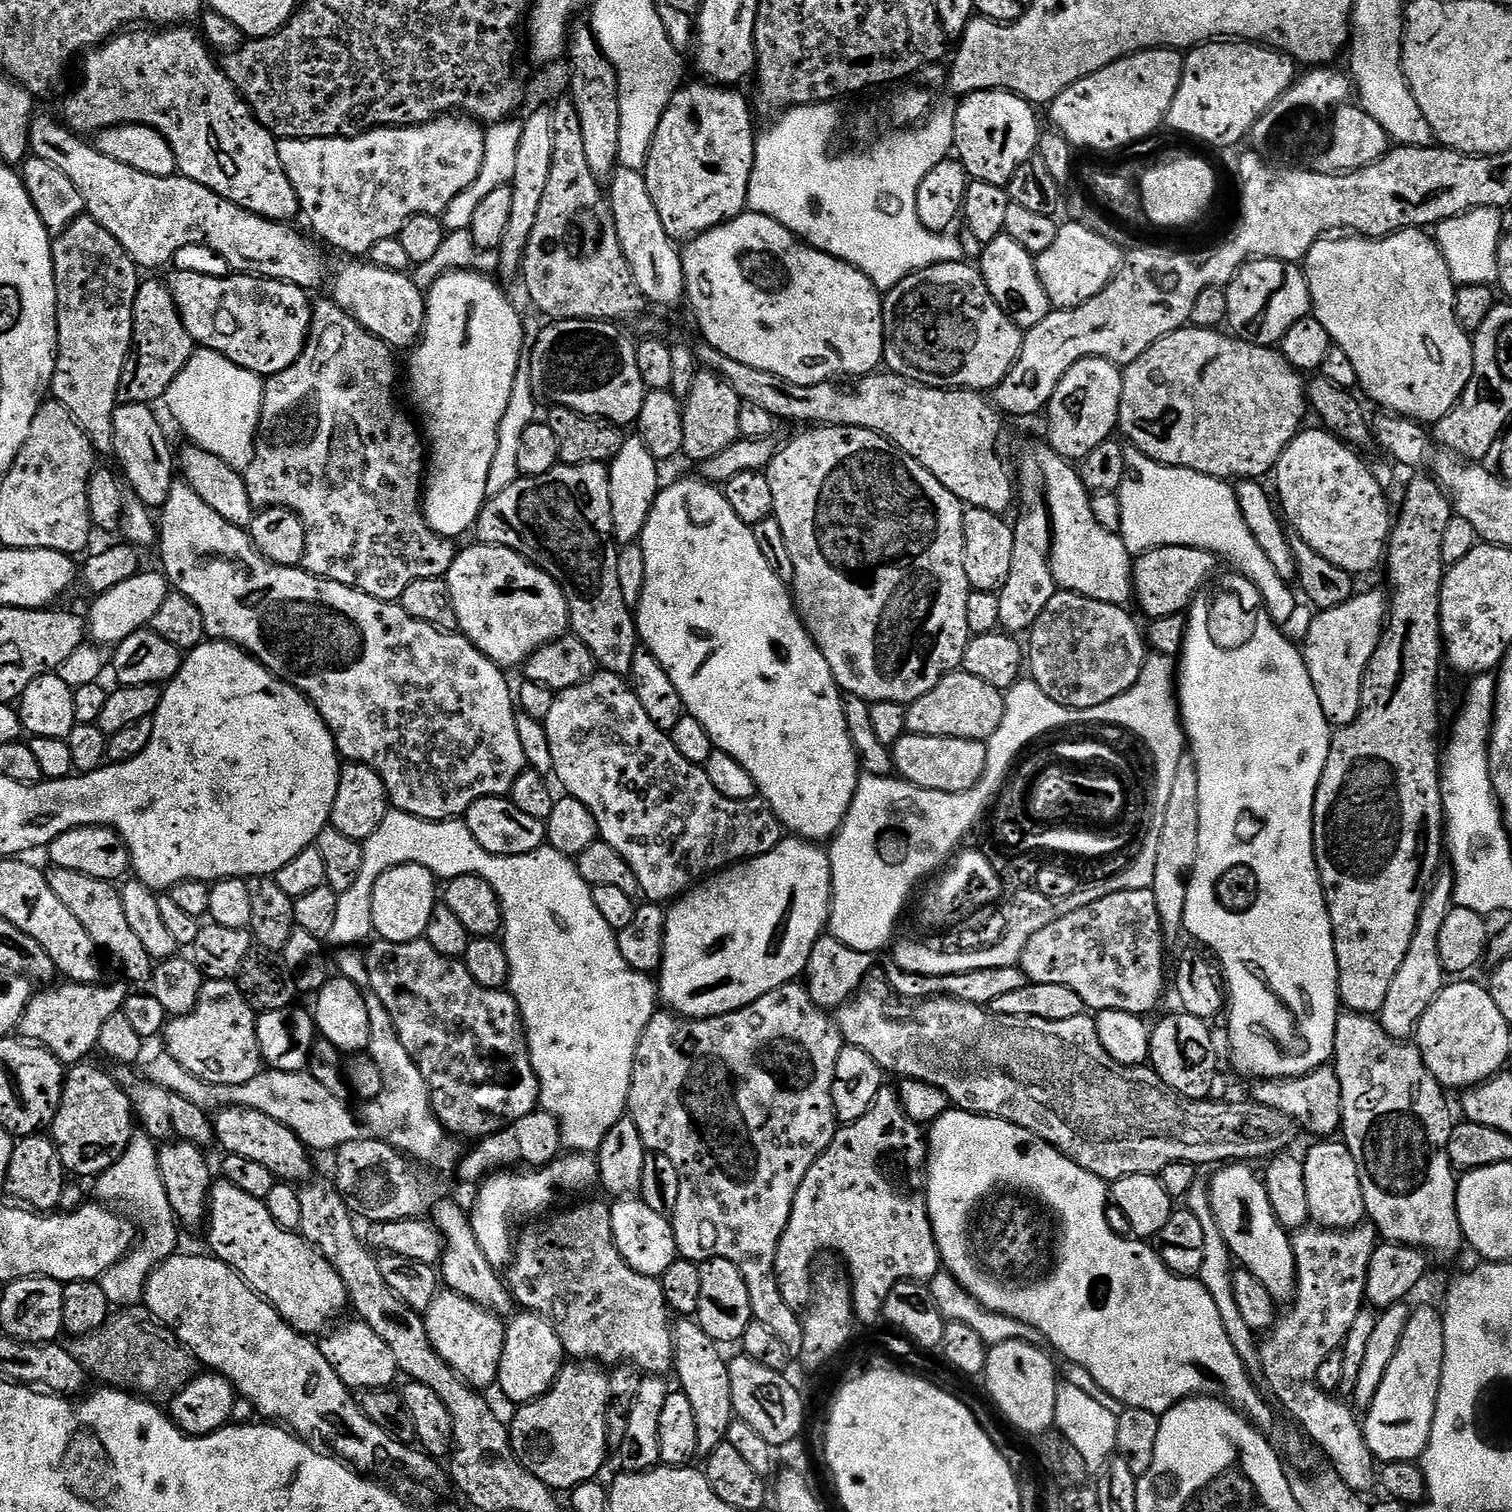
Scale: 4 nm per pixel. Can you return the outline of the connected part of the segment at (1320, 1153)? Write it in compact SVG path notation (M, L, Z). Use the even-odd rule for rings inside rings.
M1328 1138L1323 1142L1316 1142L1316 1145L1314 1145L1308 1153L1303 1153L1302 1159L1304 1161L1304 1169L1306 1170L1306 1195L1308 1201L1310 1201L1310 1214L1312 1215L1312 1220L1315 1221L1319 1227L1347 1230L1349 1228L1357 1228L1359 1224L1365 1223L1368 1211L1366 1210L1366 1198L1362 1198L1362 1182L1358 1178L1358 1162L1354 1162L1354 1154L1350 1154L1347 1144L1343 1142L1337 1142L1337 1144L1335 1144L1336 1142L1335 1139Z

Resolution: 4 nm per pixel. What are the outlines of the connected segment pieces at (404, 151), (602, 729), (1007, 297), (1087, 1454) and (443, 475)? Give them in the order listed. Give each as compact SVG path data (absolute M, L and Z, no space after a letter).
M460 114L438 116L435 120L425 124L407 124L405 128L371 128L361 136L331 136L330 138L314 138L313 140L280 140L278 143L278 158L282 158L282 170L286 170L286 178L294 186L298 194L298 202L303 219L308 219L308 224L321 236L319 239L325 245L345 252L348 258L364 258L371 253L374 246L383 240L395 240L400 235L402 226L415 216L440 216L448 209L450 202L458 198L475 182L482 170L482 158L486 158L486 142L484 141L485 129L477 121L465 118Z
M600 670L586 682L573 688L567 688L564 692L556 693L554 706L550 709L550 714L546 714L542 723L546 730L546 738L550 738L550 754L554 758L552 770L555 779L560 779L560 784L564 787L563 791L567 795L578 798L578 802L582 802L582 806L586 806L586 810L590 810L590 814L594 814L596 825L600 831L599 839L614 846L614 850L618 850L618 854L622 854L622 858L626 858L630 870L634 870L634 874L638 878L638 886L645 901L661 906L667 905L683 896L689 888L699 884L701 880L731 865L739 864L741 860L752 860L756 856L766 854L770 850L774 850L774 846L780 844L782 825L780 819L772 813L769 804L762 798L731 800L718 794L718 790L714 790L714 782L710 782L703 767L686 762L686 758L682 758L682 754L678 754L678 746L674 746L671 735L658 730L658 726L654 726L654 722L650 722L646 710L642 710L642 702L638 702L638 698L632 693L631 683L625 677Z
M1003 235L994 238L994 242L983 245L978 257L978 267L994 302L1002 306L1002 310L1022 330L1038 326L1042 318L1046 318L1053 311L1050 298L1038 278L1036 257L1030 255L1014 238Z
M1063 1361L1059 1375L1069 1384L1061 1383L1056 1389L1055 1420L1057 1431L1070 1439L1086 1462L1089 1475L1096 1476L1105 1471L1108 1461L1115 1455L1117 1446L1117 1417L1125 1410L1124 1404L1106 1393L1091 1377L1085 1367Z
M461 271L450 272L438 278L427 295L427 312L425 314L425 326L423 335L418 343L411 349L412 357L408 360L408 388L412 391L412 404L420 411L419 423L422 425L422 436L426 441L426 487L422 492L422 507L424 517L439 536L445 538L457 538L463 532L471 533L476 527L476 519L480 516L486 501L489 499L488 479L490 478L490 466L494 463L494 454L498 450L498 434L502 414L506 414L506 406L510 402L510 390L514 390L514 378L518 374L518 362L522 354L522 338L524 337L525 321L520 321L514 305L508 301L508 296L495 284L491 275L480 272Z

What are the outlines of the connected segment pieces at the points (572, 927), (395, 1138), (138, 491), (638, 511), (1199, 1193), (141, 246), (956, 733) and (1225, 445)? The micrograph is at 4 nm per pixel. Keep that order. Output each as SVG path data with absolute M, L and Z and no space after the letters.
M390 810L386 814L386 818L382 822L382 826L378 826L378 830L374 830L374 834L370 834L370 838L363 841L364 857L362 858L362 874L358 874L358 882L354 882L354 886L350 886L350 890L340 893L338 898L338 914L334 921L334 926L330 933L327 943L336 948L344 948L337 956L334 956L334 968L336 968L343 979L354 982L355 984L364 986L368 982L368 961L365 953L355 952L352 947L355 944L363 942L367 936L373 935L372 927L374 926L374 882L378 882L378 878L382 878L382 874L386 874L386 870L394 870L403 864L421 864L426 866L426 870L430 870L432 875L437 878L443 878L445 881L456 879L457 876L477 876L486 882L490 882L490 886L494 890L494 894L498 894L500 899L500 909L504 915L504 923L502 925L502 943L506 950L506 958L510 958L510 974L506 985L507 991L512 993L516 999L516 1005L520 1007L520 1015L524 1017L524 1027L528 1033L528 1049L532 1055L532 1065L536 1071L536 1077L540 1083L540 1102L539 1107L543 1111L550 1113L560 1123L561 1138L563 1147L572 1154L595 1154L602 1146L602 1140L606 1138L606 1134L610 1134L614 1124L619 1120L625 1119L628 1110L628 1095L630 1094L630 1086L632 1085L632 1071L634 1070L634 1058L638 1050L638 1042L642 1038L642 1034L646 1030L646 1026L650 1022L650 1018L658 1010L658 988L654 983L653 977L646 972L639 972L630 966L626 966L626 958L622 958L622 950L618 950L618 942L616 941L616 931L606 923L599 912L598 906L594 906L594 894L592 893L592 885L586 883L582 878L582 874L576 869L576 862L573 857L562 854L558 850L547 846L534 850L530 854L518 854L517 856L499 856L498 854L490 854L490 850L482 850L482 846L478 846L474 834L470 834L470 830L464 825L463 819L455 820L423 820L417 816L411 816L405 812L397 812Z
M371 990L364 992L364 1001L370 1014L372 1031L368 1048L374 1062L378 1062L378 1070L382 1070L382 1094L363 1105L364 1128L368 1132L364 1132L363 1126L356 1121L355 1114L347 1108L349 1105L330 1094L330 1090L320 1088L311 1074L261 1070L254 1078L250 1078L250 1082L242 1082L242 1086L222 1086L199 1080L194 1074L190 1074L190 1070L178 1066L172 1056L161 1054L149 1066L147 1079L205 1110L253 1108L262 1114L270 1114L270 1118L294 1130L294 1134L298 1134L298 1138L315 1151L317 1148L320 1152L331 1153L348 1142L361 1139L367 1133L371 1139L381 1140L392 1148L397 1148L417 1165L429 1164L436 1172L455 1173L462 1157L462 1149L456 1145L459 1144L457 1137L446 1131L432 1113L426 1082L414 1058L406 1054L406 1046L402 1046L402 1038L398 1038L390 1010L382 1006L382 998L375 996Z
M120 404L117 407L114 414L112 452L120 463L119 471L131 495L142 501L148 509L159 510L170 498L170 486L174 479L174 448L172 452L168 436L152 411L146 404Z
M638 434L625 438L622 450L618 450L618 454L607 465L612 536L616 539L617 545L623 546L639 541L642 530L650 518L650 510L662 487L660 468L661 465L654 458L654 454L646 450L646 442L642 442Z
M1197 1178L1190 1194L1186 1198L1186 1208L1198 1218L1198 1223L1202 1226L1204 1237L1206 1238L1206 1251L1202 1257L1202 1270L1198 1277L1201 1286L1214 1298L1214 1306L1218 1306L1218 1314L1222 1318L1222 1327L1230 1337L1230 1342L1234 1350L1238 1350L1238 1358L1242 1358L1244 1367L1253 1378L1261 1375L1260 1371L1260 1346L1257 1333L1250 1330L1246 1323L1246 1318L1242 1318L1242 1310L1238 1310L1238 1301L1234 1298L1234 1282L1232 1274L1234 1271L1234 1257L1222 1236L1222 1230L1215 1218L1215 1210L1211 1206L1211 1194L1209 1185L1203 1179Z
M40 115L33 119L30 134L31 155L43 158L45 162L58 166L58 170L63 170L70 182L78 186L78 194L82 194L84 199L85 213L92 216L98 226L110 230L110 234L118 238L122 250L126 250L126 254L130 254L130 258L141 269L160 268L163 264L170 263L172 256L178 255L183 248L209 248L232 267L229 269L233 273L261 276L264 280L281 280L305 290L323 286L328 264L320 253L321 245L311 244L306 237L292 229L291 223L267 220L264 216L254 214L214 194L214 190L206 190L206 186L185 176L155 176L142 170L134 170L134 166L122 166L122 162L106 158L106 154L98 151L95 143L88 141L87 144L83 135L73 132L59 119L56 120Z
M963 670L944 676L930 694L922 694L908 705L908 732L927 736L945 736L946 738L966 738L967 740L987 741L998 730L1004 713L1004 692L966 674Z
M1185 326L1166 334L1166 338L1154 342L1154 346L1150 346L1150 350L1146 350L1146 354L1142 354L1142 358L1134 358L1134 362L1127 364L1123 369L1124 381L1122 382L1118 432L1129 445L1132 443L1131 447L1135 451L1149 456L1152 460L1157 460L1160 464L1169 464L1171 468L1194 470L1198 474L1206 474L1229 482L1260 480L1267 472L1269 475L1275 469L1286 446L1290 446L1290 442L1302 430L1303 424L1300 423L1303 422L1304 415L1309 415L1310 405L1306 395L1306 380L1275 347L1261 348L1260 345L1248 344L1235 335L1223 336L1222 333L1223 331L1215 328Z

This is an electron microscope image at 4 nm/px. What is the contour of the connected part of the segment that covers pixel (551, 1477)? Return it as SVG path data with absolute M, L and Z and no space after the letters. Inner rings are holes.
M568 1362L561 1368L558 1378L545 1396L521 1404L515 1409L516 1417L510 1420L512 1449L517 1458L542 1482L557 1494L571 1493L573 1488L599 1477L608 1460L608 1405L612 1403L609 1373L592 1362Z

